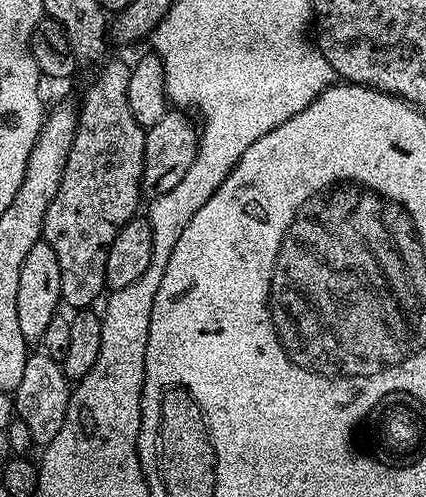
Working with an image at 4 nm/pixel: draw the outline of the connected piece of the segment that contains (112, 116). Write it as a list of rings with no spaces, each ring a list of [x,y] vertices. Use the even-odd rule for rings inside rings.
[[[115,59],[107,63],[99,71],[99,76],[91,83],[91,88],[83,95],[83,104],[78,104],[79,124],[73,137],[73,149],[69,149],[69,157],[65,161],[65,173],[61,177],[61,189],[57,189],[57,197],[53,205],[49,205],[49,213],[45,213],[43,222],[43,239],[57,253],[57,265],[61,265],[62,302],[71,309],[87,309],[98,304],[104,294],[105,257],[109,253],[109,245],[113,245],[117,233],[125,224],[136,218],[141,200],[139,178],[143,172],[145,157],[146,130],[137,125],[133,113],[127,104],[129,93],[130,66]]]

